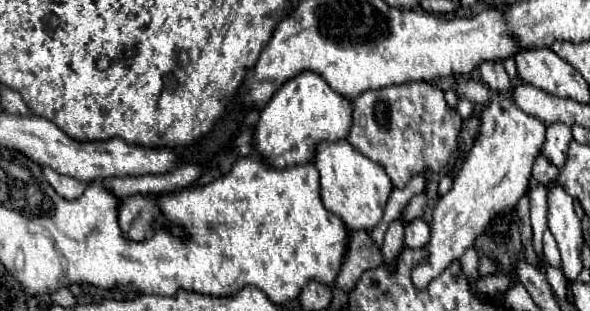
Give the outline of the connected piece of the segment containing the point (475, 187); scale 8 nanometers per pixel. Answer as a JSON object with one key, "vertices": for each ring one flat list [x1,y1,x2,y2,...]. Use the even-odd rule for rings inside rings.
{"vertices":[[511,90,493,94,489,106,481,114,477,138,455,176,453,188,433,210,431,240,427,244,429,258,415,266,411,274,417,288,427,288,433,278,437,278,453,260,459,260,465,248,469,248,475,238,489,228,495,214,511,210,519,198,527,194,531,166,545,142,545,128,547,126,541,120,527,116,511,102]]}

